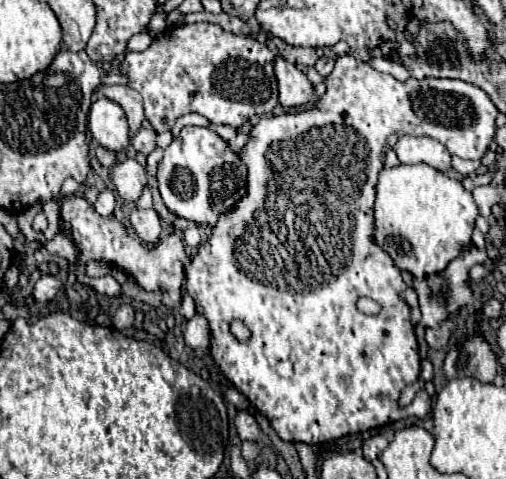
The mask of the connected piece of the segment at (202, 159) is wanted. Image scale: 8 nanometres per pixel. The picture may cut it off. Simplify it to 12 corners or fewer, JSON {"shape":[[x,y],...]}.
{"shape":[[184,126],[158,164],[166,208],[210,228],[248,168],[216,132]]}

